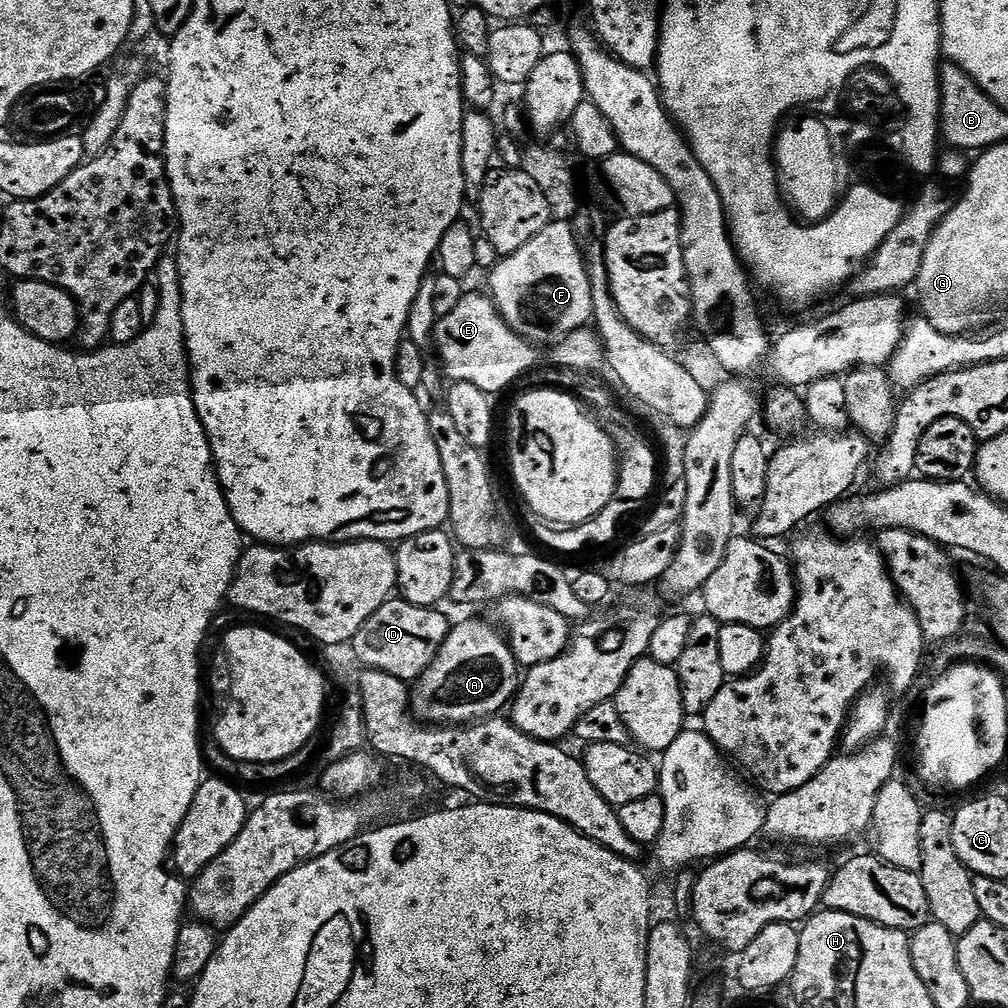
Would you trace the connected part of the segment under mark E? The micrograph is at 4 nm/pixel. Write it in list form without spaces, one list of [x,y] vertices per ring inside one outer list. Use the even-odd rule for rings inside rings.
[[[472,291],[462,298],[462,302],[458,302],[458,306],[454,306],[454,310],[450,310],[450,314],[437,319],[434,348],[435,344],[440,355],[439,363],[449,381],[474,382],[478,390],[486,390],[490,394],[497,394],[507,384],[514,383],[535,362],[537,352],[533,345],[510,330],[491,296],[479,296]]]

